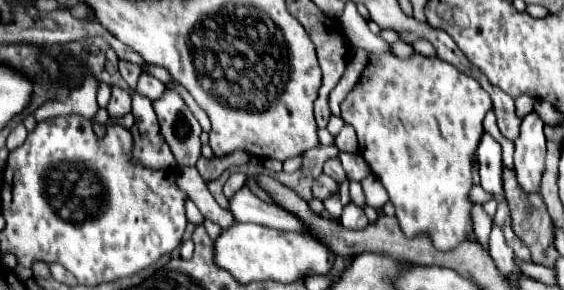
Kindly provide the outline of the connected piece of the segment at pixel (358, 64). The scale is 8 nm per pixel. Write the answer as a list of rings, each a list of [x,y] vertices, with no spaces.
[[[352,49],[350,55],[348,55],[348,65],[346,65],[346,71],[340,79],[340,83],[332,89],[330,93],[330,109],[332,109],[332,115],[340,115],[340,103],[346,99],[346,95],[354,89],[354,85],[360,81],[362,77],[362,71],[366,69],[368,65],[368,59],[372,59],[368,55],[368,51],[360,51],[360,49]]]

